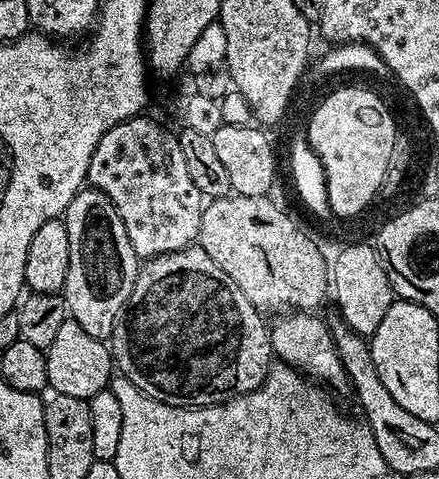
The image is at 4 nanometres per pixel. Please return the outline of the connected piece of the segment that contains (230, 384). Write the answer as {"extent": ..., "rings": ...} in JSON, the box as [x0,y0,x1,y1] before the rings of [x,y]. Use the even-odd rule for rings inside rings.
{"extent":[111,245,275,407],"rings":[[[200,245],[186,246],[184,250],[176,250],[170,254],[160,254],[158,258],[148,259],[138,269],[131,296],[127,300],[124,310],[121,311],[116,328],[113,329],[111,339],[113,361],[120,377],[131,380],[131,384],[135,384],[135,388],[139,388],[144,394],[163,404],[191,407],[216,406],[226,402],[229,398],[238,398],[240,394],[259,389],[264,384],[265,377],[269,375],[275,355],[269,339],[270,327],[267,322],[265,326],[265,322],[261,318],[264,318],[262,311],[249,303],[247,296],[243,296],[243,292],[239,292],[239,288],[235,288],[235,280],[231,280],[231,276],[227,276],[227,272],[223,272],[223,268],[219,268],[219,264],[215,264],[215,260],[211,260],[211,256],[207,256],[207,252],[203,252]]]}

